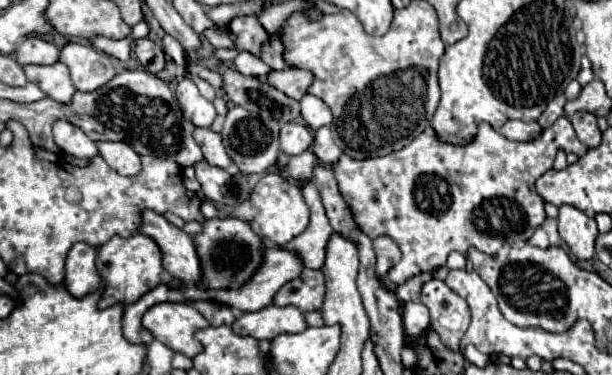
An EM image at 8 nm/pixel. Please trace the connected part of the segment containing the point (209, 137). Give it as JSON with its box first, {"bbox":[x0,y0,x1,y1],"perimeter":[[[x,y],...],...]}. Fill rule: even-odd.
{"bbox":[193,128,231,168],"perimeter":[[[195,128],[193,138],[199,144],[199,148],[203,150],[205,162],[209,162],[211,166],[217,166],[217,168],[227,168],[231,164],[231,158],[227,156],[221,136],[217,132],[213,132],[211,128]]]}

